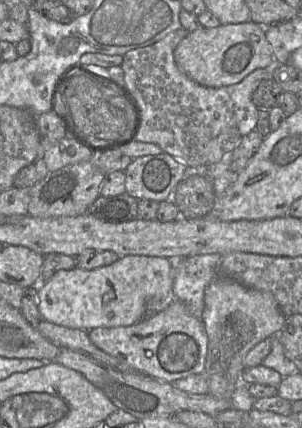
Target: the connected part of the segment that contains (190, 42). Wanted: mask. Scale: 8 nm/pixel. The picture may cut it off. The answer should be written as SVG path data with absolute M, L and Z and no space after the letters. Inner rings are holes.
M255 22L221 24L215 28L199 27L188 32L174 51L178 68L196 83L212 88L230 86L242 81L256 69L271 68L275 58L265 28Z

